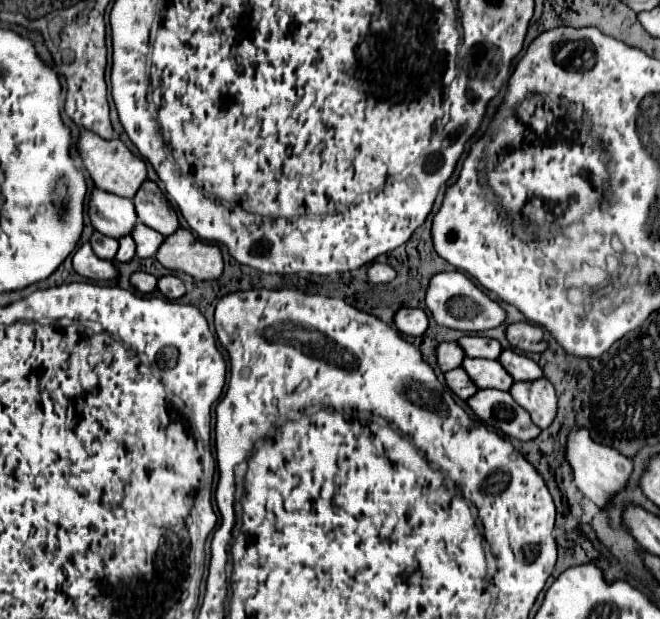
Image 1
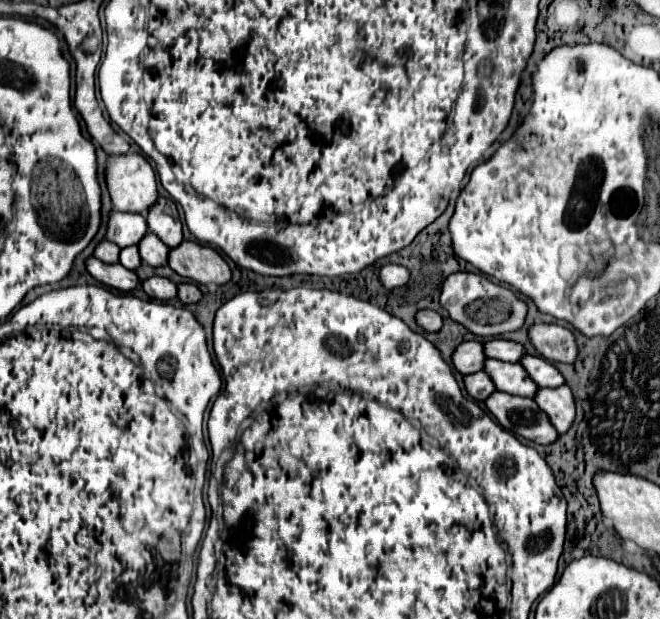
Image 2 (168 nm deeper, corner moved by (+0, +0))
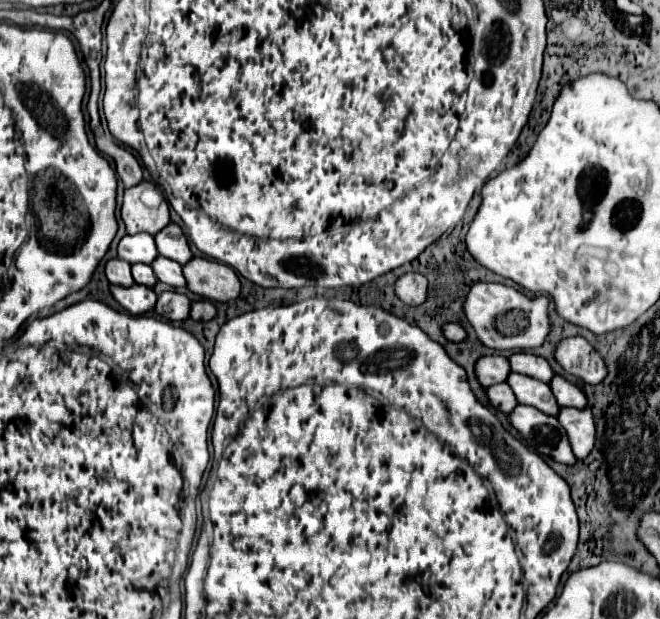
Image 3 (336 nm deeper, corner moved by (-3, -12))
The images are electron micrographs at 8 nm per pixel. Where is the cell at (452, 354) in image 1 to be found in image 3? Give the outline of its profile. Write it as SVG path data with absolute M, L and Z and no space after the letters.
M486 355L486 357L480 357L476 363L478 381L484 387L504 383L508 379L510 371L512 371L510 361L508 361L508 357L502 357L502 355Z

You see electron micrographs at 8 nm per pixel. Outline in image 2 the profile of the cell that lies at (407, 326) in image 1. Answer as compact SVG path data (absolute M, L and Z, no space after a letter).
M421 309L421 311L417 311L415 321L417 321L417 325L419 325L421 329L425 329L425 331L439 331L441 325L443 325L441 315L435 313L435 311L431 311L431 309Z

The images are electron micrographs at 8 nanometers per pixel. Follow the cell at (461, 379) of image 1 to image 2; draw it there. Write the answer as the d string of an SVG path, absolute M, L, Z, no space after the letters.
M479 371L479 373L473 373L473 375L465 375L463 377L463 383L465 383L465 389L467 393L475 399L475 401L485 401L491 391L495 391L495 385L493 381L487 377L487 373Z

